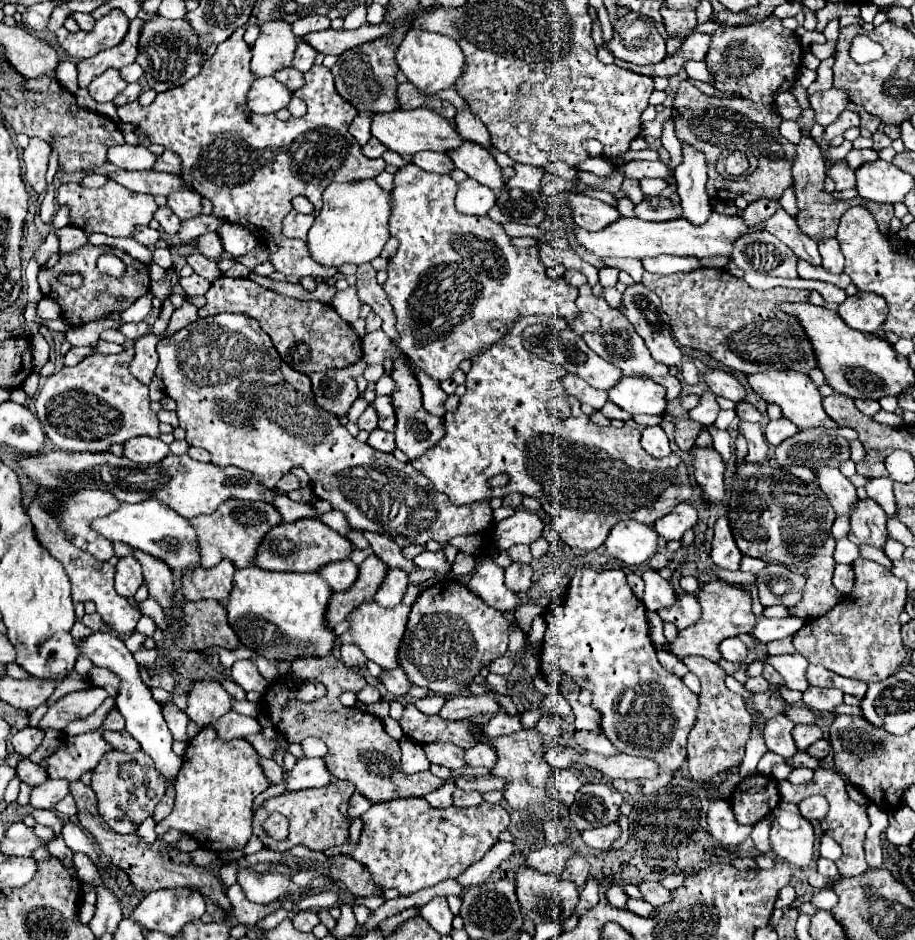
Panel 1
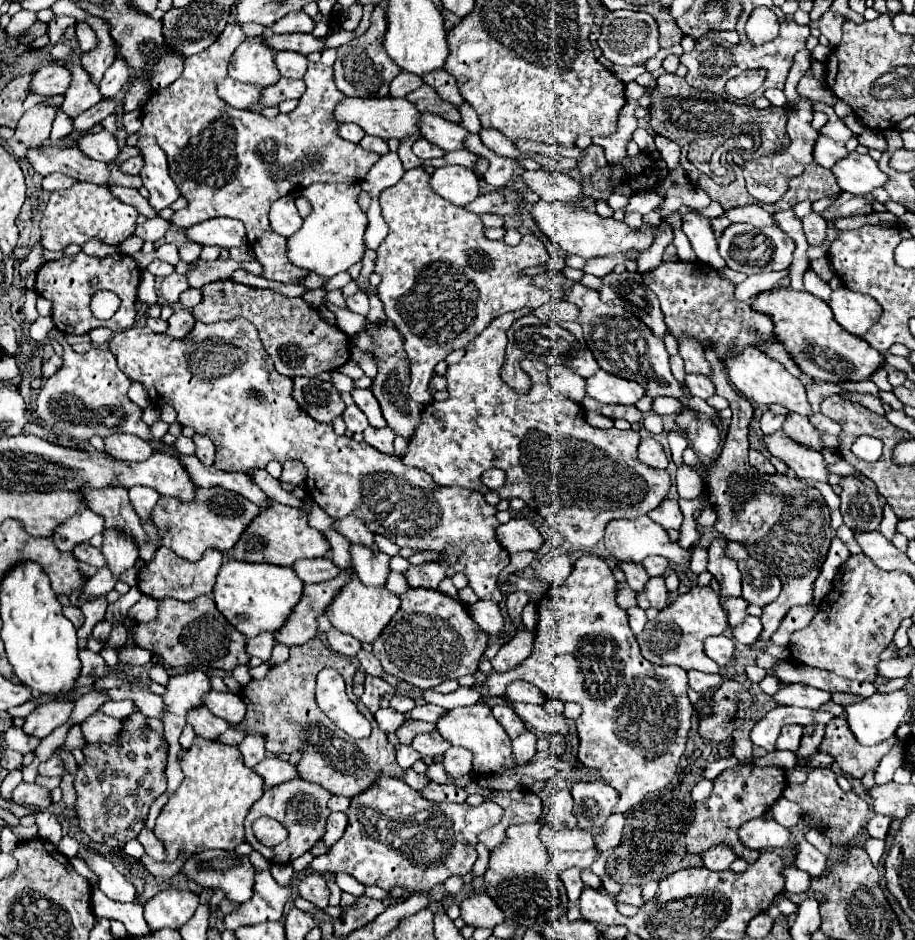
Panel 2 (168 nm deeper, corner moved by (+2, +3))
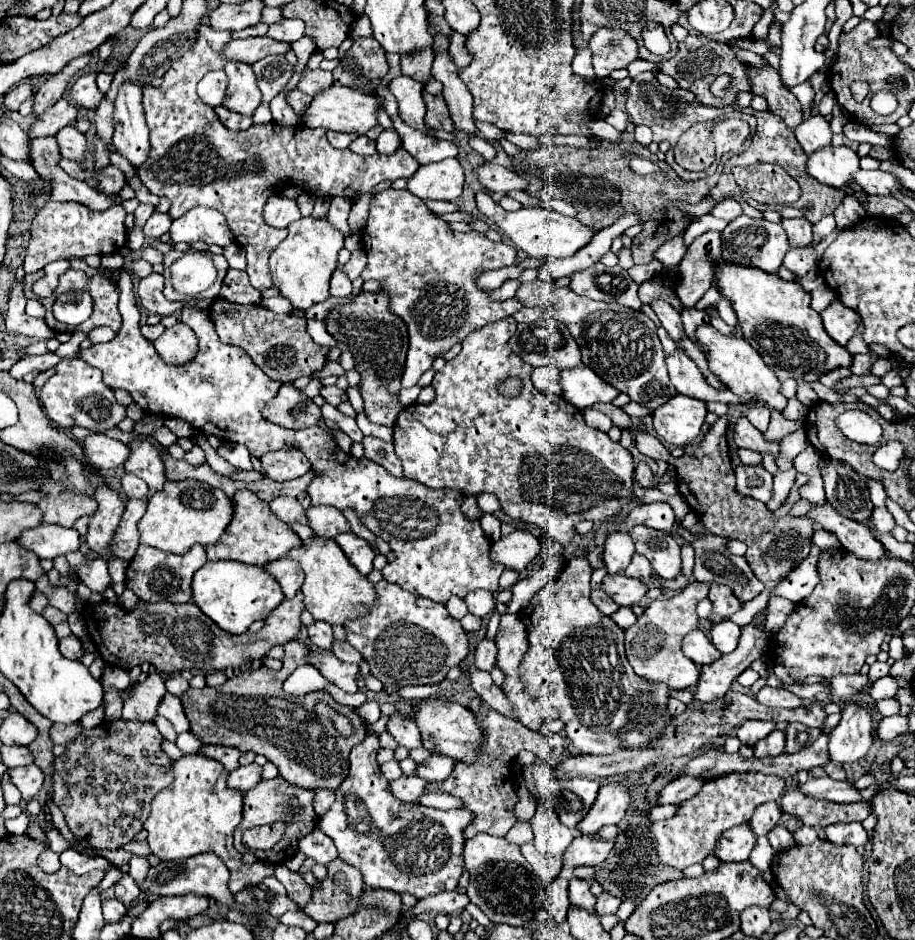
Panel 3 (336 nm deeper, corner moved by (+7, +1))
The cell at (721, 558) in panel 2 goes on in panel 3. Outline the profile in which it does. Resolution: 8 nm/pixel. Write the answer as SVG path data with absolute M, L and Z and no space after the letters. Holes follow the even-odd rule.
M711 583L711 591L709 591L709 599L713 603L713 611L709 615L711 625L717 625L721 621L727 621L735 611L741 609L741 601L729 591L729 587L725 585L717 585Z

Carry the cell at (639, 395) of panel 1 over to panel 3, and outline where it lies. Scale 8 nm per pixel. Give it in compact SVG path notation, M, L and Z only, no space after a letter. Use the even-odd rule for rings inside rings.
M579 365L573 369L561 369L559 385L563 389L563 399L577 409L593 407L595 403L611 403L619 393L609 387L595 371L587 365Z

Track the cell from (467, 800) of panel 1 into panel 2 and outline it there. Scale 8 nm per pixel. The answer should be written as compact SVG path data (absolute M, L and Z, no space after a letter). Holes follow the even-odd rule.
M430 783L430 789L426 789L426 793L422 793L426 799L430 801L452 801L452 803L464 803L468 793L466 789L460 789L456 785L438 785L438 783Z

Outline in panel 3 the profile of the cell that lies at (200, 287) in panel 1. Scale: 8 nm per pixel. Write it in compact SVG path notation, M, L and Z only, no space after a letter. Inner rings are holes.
M151 273L147 277L143 277L137 285L137 297L141 301L141 305L149 311L149 313L157 313L157 315L173 315L181 309L181 303L175 301L167 301L163 297L163 275L159 273Z

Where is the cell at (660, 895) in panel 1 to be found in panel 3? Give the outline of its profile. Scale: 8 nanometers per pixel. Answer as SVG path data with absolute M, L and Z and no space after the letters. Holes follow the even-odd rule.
M601 893L597 903L595 903L595 915L609 915L615 913L617 907L621 905L621 899L609 895L609 893Z

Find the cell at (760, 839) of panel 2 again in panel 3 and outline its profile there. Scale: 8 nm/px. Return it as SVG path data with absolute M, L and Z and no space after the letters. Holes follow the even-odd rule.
M743 823L741 827L733 827L729 831L725 831L717 845L715 845L715 857L719 861L733 861L733 863L739 863L739 861L747 861L749 859L749 853L755 845L755 839L753 839L753 833L749 831L749 825Z

